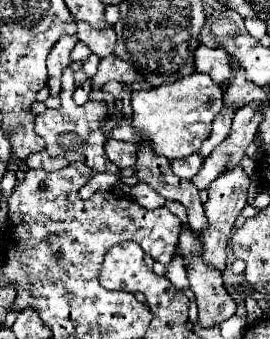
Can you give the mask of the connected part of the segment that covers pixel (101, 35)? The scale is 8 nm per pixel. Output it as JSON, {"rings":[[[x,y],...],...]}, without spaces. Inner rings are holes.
{"rings":[[[75,20],[77,24],[77,36],[81,42],[85,42],[93,54],[97,54],[99,58],[109,56],[109,44],[111,44],[111,52],[115,46],[115,30],[111,30],[111,26],[105,26],[103,30],[95,30],[93,26],[89,26],[83,20]]]}

